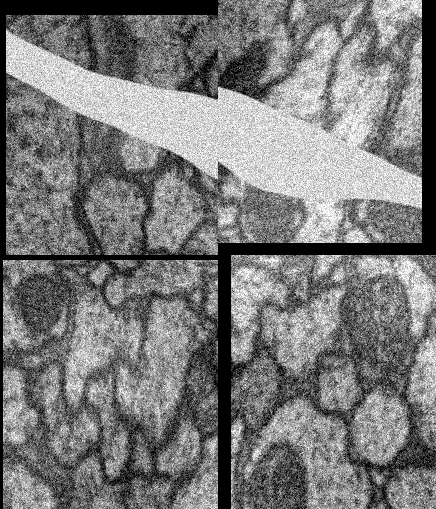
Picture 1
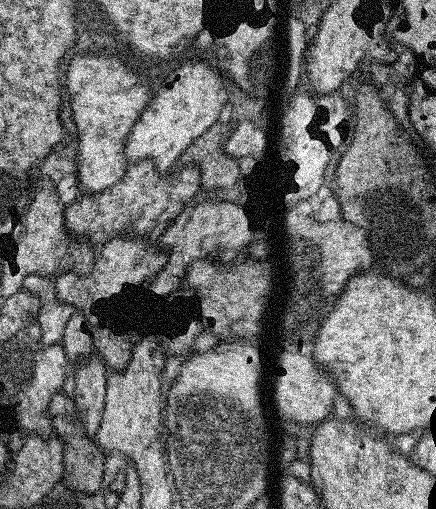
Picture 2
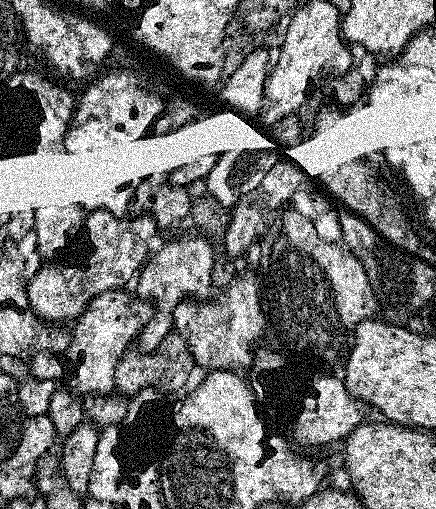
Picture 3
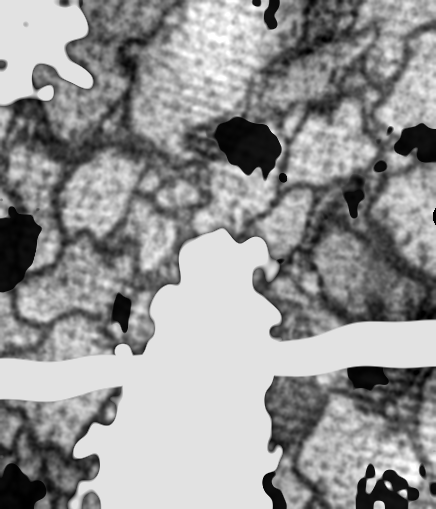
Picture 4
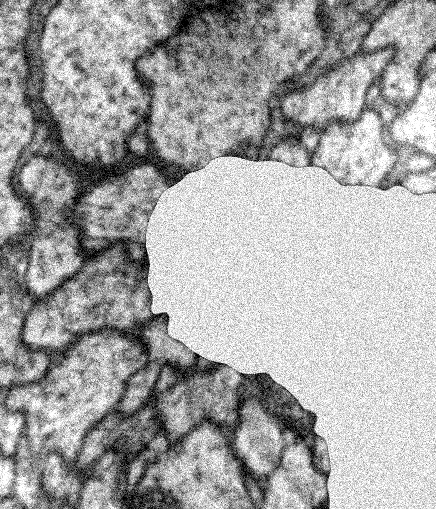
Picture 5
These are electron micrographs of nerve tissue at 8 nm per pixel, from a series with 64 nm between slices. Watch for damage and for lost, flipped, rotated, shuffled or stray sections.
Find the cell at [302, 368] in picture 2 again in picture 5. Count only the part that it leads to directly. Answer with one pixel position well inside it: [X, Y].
[297, 489]

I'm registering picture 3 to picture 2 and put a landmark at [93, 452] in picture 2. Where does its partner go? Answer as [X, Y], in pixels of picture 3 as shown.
[82, 495]

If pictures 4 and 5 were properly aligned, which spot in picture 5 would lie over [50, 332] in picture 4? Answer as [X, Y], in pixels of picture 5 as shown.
[64, 352]

